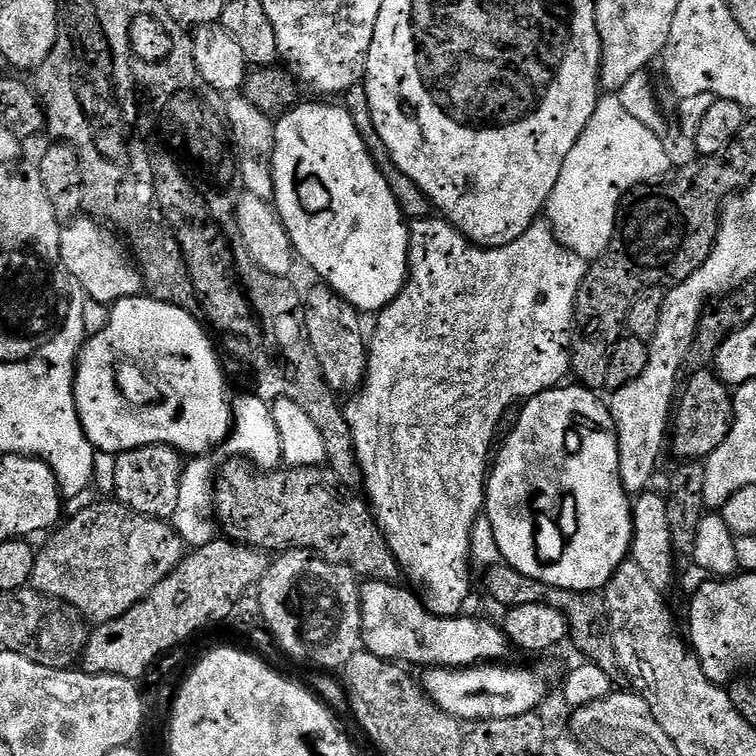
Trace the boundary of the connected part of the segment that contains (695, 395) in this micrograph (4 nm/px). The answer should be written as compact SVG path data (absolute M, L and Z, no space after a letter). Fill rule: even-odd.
M715 371L694 373L689 378L688 385L685 388L683 385L678 407L674 412L674 431L670 436L670 448L672 446L681 456L679 458L681 461L703 461L714 450L718 450L720 443L730 434L733 415L734 396L729 385L725 384Z

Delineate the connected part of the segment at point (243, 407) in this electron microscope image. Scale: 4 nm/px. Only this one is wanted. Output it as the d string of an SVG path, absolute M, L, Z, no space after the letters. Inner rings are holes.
M244 394L233 399L233 427L227 439L221 444L221 453L209 453L203 456L191 457L184 465L180 475L178 506L170 518L170 523L191 549L200 548L210 543L216 534L216 528L211 519L206 516L214 506L215 478L225 459L245 458L251 460L261 471L275 471L282 462L281 435L274 423L271 405L254 394ZM220 454L224 454L221 458Z

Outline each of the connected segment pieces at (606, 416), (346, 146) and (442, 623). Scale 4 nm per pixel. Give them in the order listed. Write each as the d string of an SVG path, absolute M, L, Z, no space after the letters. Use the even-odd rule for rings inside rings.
M553 386L546 392L539 392L523 405L520 417L512 428L512 433L499 445L491 465L486 485L486 515L494 528L498 550L503 556L503 563L508 567L524 572L526 578L546 582L555 588L571 588L573 592L596 592L604 590L613 574L629 559L632 550L632 507L630 493L624 488L619 468L619 438L611 407L599 400L597 393L583 386L564 388Z
M316 102L320 104L297 103L295 108L289 108L275 121L276 145L273 150L273 194L274 207L284 228L288 231L292 239L292 246L295 255L305 260L318 275L325 285L328 285L346 301L357 309L361 314L379 314L404 288L404 281L408 279L408 229L409 225L404 224L404 216L400 213L400 204L396 201L396 196L392 193L392 188L388 185L386 177L380 173L378 165L372 161L372 156L368 153L368 148L364 145L364 140L360 137L360 132L356 129L356 124L352 121L352 116L344 108L331 108L331 103Z
M369 579L360 589L360 634L363 647L370 654L408 666L424 664L437 668L467 668L499 661L510 652L507 638L495 623L435 616L425 608L423 599L415 591L407 592L400 586L396 582Z

